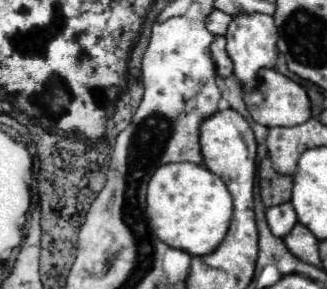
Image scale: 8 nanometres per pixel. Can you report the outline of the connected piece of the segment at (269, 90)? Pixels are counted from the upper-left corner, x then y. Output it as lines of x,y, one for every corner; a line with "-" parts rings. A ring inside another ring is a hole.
275,69
261,71
261,85
255,91
245,93
245,103
251,117
265,127
293,127
311,117
311,103
305,89

